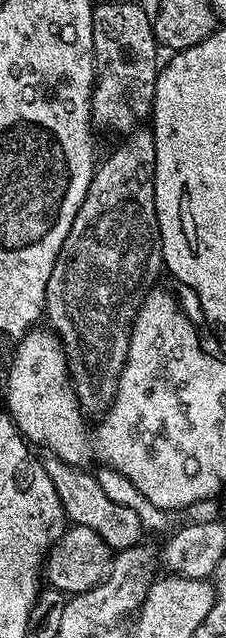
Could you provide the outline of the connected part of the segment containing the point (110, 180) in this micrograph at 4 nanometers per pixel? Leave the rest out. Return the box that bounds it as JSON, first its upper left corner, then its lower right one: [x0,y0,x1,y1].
[45,126,164,413]

